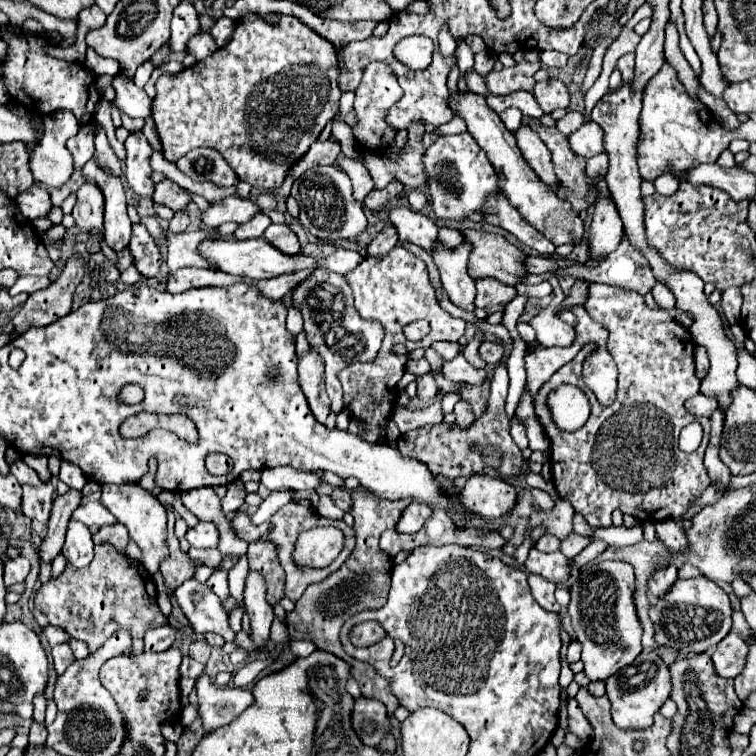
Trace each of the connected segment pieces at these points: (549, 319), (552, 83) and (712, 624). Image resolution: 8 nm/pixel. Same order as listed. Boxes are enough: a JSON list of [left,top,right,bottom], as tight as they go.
[[529,277,575,347],[533,79,569,113],[649,577,731,653]]

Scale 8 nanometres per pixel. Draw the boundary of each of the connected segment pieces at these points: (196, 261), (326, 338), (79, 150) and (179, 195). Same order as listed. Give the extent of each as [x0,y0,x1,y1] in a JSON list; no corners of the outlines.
[[167,231,215,271],[293,269,385,413],[67,125,95,169],[153,179,191,211]]

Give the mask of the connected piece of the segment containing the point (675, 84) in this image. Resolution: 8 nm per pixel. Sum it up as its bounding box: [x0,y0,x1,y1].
[637,61,743,181]

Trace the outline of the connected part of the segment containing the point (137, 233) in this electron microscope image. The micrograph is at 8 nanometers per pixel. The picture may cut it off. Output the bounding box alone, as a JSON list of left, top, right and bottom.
[129,225,163,277]

